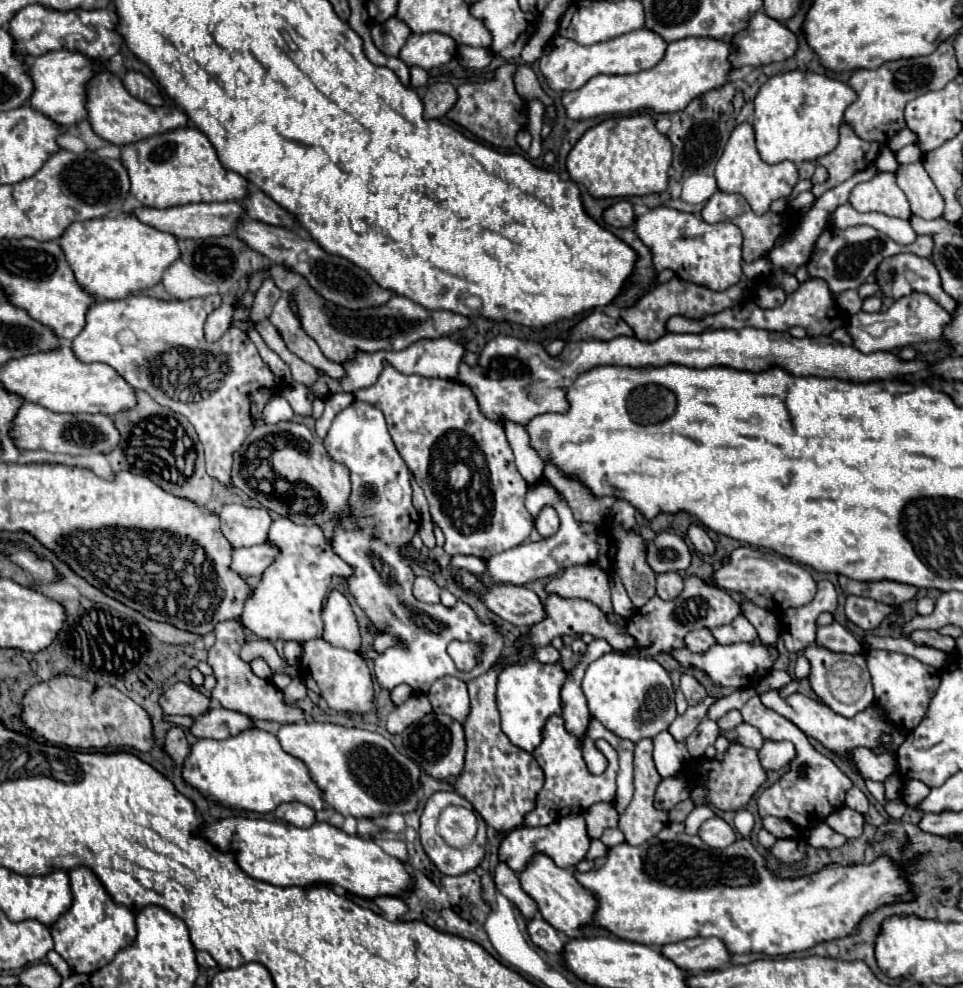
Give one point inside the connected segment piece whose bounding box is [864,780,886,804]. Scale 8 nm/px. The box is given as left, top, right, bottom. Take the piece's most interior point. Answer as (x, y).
(876, 789)

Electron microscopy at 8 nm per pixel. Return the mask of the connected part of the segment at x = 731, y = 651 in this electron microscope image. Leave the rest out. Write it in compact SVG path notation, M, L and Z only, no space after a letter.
M738 642L738 644L730 644L730 646L714 644L710 650L706 650L702 654L694 654L688 648L676 648L676 650L670 650L668 654L678 662L680 668L698 668L714 684L732 686L732 688L754 688L766 676L766 670L772 668L772 664L778 656L776 650L766 650L764 646L758 646L758 642L754 642L754 644Z

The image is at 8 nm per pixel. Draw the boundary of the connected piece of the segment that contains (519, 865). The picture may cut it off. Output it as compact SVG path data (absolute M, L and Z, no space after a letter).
M572 814L570 818L560 818L550 826L542 826L542 828L520 826L512 830L500 844L500 860L504 860L516 874L520 874L536 854L546 854L548 858L554 860L558 868L572 868L574 864L586 858L588 848L590 848L590 838L586 834L584 818L580 814Z

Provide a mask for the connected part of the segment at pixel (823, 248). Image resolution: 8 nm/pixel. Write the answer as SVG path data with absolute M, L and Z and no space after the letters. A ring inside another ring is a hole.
M828 226L820 234L818 242L814 244L814 250L812 250L810 262L808 262L808 272L814 278L826 280L830 290L832 290L832 294L836 296L836 294L840 294L840 292L844 292L848 288L856 290L860 284L864 284L866 278L874 274L874 270L876 270L876 266L878 266L878 262L882 258L900 254L900 252L914 252L918 256L930 258L932 244L934 244L934 240L928 234L922 234L912 244L902 246L902 244L890 240L886 234L878 232L872 226L854 226L854 228L844 228L844 230L840 230L836 226Z

